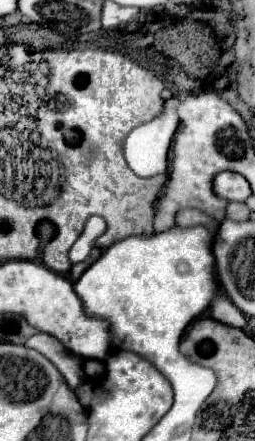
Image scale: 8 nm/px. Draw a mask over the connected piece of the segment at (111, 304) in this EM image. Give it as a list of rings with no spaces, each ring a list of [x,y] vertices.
[[[173,226],[161,234],[153,234],[149,238],[145,236],[129,236],[113,246],[109,246],[101,258],[97,262],[93,262],[83,274],[81,278],[77,280],[77,284],[73,284],[73,290],[75,294],[79,294],[81,298],[81,304],[85,304],[85,314],[89,316],[97,316],[97,318],[103,318],[109,322],[109,330],[111,330],[111,343],[110,350],[116,352],[117,350],[128,350],[139,354],[141,358],[149,360],[157,370],[161,370],[161,374],[169,380],[169,378],[185,378],[185,362],[181,362],[181,352],[179,352],[179,340],[181,340],[181,334],[183,330],[187,328],[187,324],[191,320],[195,320],[197,316],[201,316],[207,308],[209,308],[209,302],[213,298],[213,292],[217,290],[217,280],[215,280],[215,258],[213,258],[213,252],[209,248],[209,234],[205,234],[205,228],[203,226],[193,226],[193,228],[179,228],[179,226]]]

